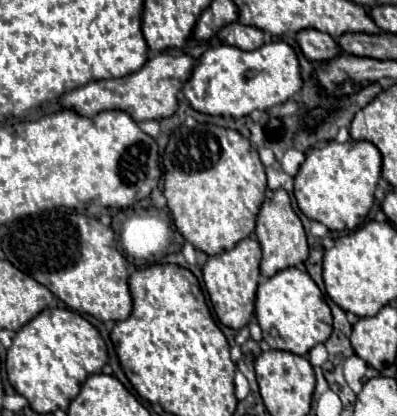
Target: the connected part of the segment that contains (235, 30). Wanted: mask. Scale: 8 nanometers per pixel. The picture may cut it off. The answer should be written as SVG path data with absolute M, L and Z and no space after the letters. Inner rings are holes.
M240 22L226 24L220 32L218 38L222 44L236 46L240 50L256 50L264 44L264 32L256 26L244 26Z

